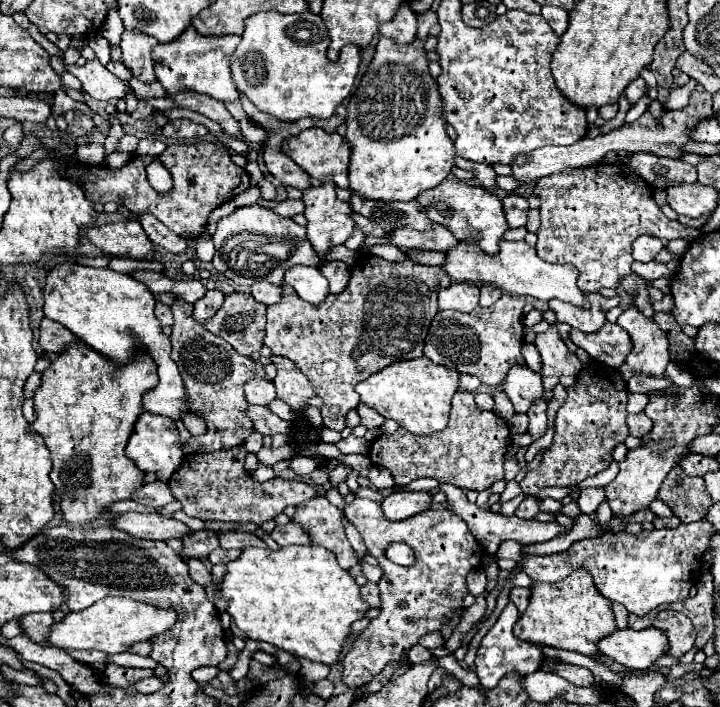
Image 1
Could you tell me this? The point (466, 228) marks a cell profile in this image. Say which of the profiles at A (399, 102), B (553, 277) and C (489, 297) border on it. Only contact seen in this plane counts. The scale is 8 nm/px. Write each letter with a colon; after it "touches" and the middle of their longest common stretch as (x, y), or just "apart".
A: touches (431, 188)
B: touches (479, 245)
C: apart

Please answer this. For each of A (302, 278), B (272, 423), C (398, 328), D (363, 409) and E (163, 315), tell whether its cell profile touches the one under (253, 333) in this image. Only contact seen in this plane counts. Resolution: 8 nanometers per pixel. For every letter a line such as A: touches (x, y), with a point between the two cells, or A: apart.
A: apart
B: apart
C: touches (264, 326)
D: apart
E: apart

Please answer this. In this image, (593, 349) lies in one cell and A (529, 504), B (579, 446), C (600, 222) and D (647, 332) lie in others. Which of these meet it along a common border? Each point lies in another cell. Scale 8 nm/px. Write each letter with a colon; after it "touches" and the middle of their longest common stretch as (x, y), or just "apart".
A: apart
B: touches (606, 364)
C: apart
D: touches (630, 340)

